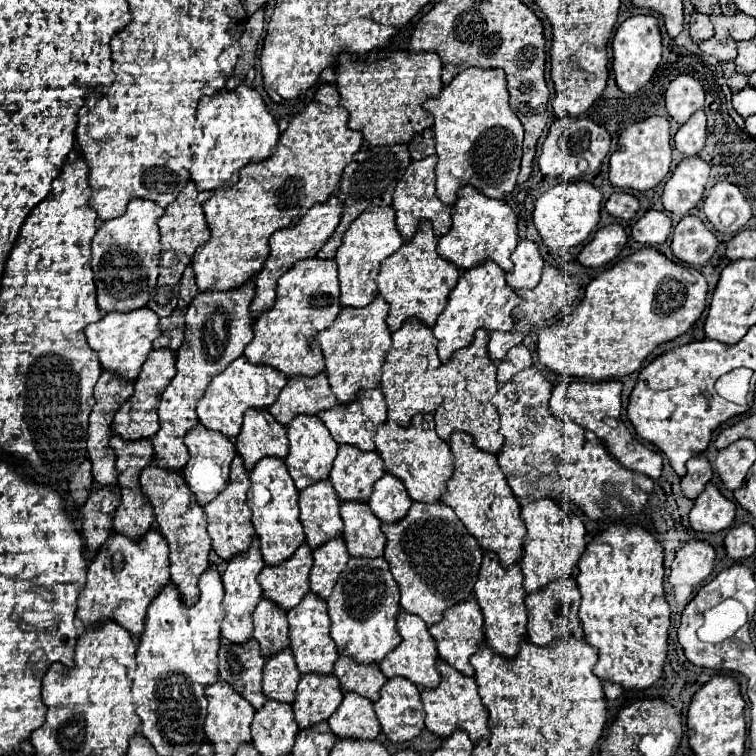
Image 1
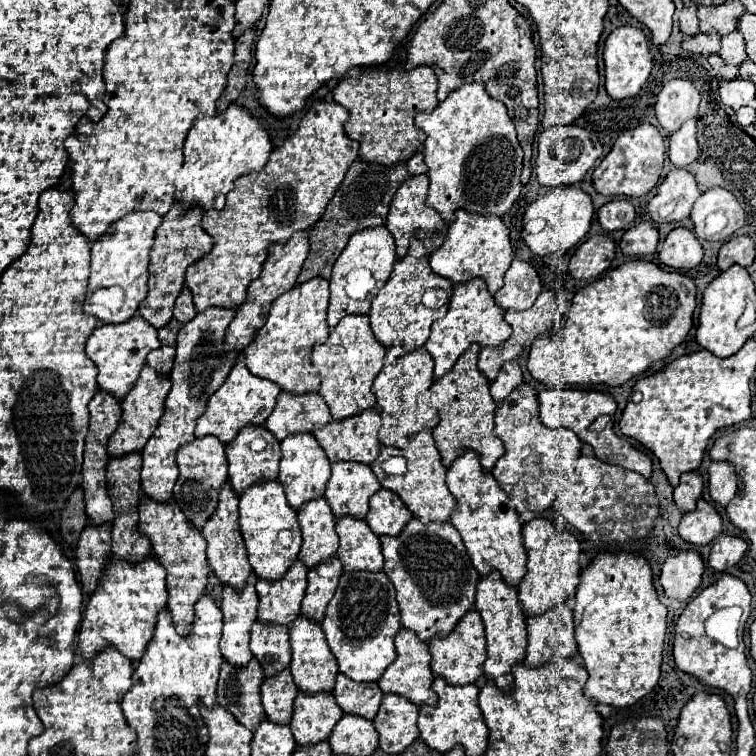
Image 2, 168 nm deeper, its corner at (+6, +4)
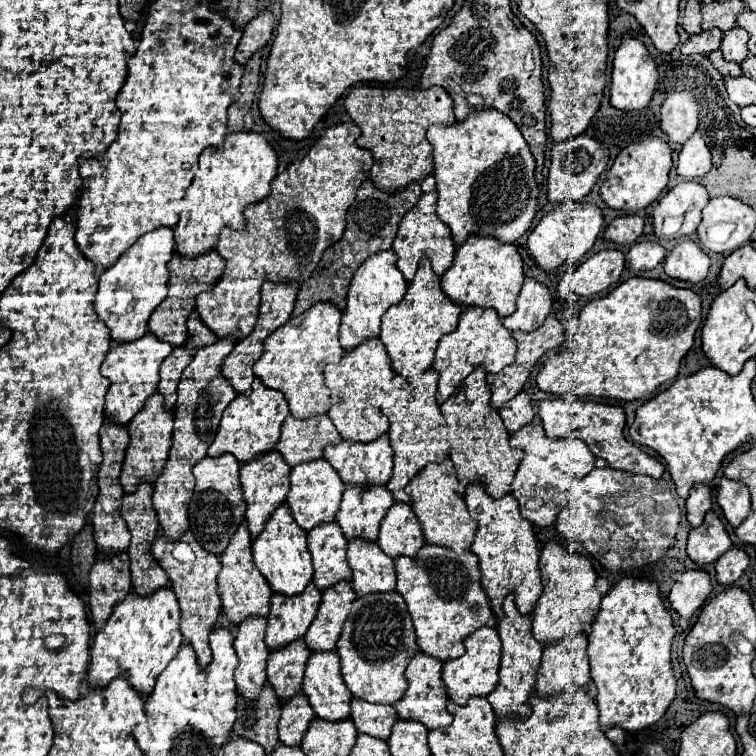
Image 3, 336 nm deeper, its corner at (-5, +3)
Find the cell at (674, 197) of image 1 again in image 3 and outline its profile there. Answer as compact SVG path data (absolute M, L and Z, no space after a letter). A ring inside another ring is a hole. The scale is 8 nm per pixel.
M695 180L673 186L653 210L653 232L665 240L683 238L697 230L701 210L709 202L709 192Z

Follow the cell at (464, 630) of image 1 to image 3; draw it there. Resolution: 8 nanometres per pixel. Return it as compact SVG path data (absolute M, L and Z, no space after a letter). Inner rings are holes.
M483 626L471 638L465 642L465 654L453 660L447 660L443 664L443 682L447 688L447 694L451 700L455 700L459 706L467 704L471 696L487 696L495 684L497 684L497 672L499 672L499 660L501 660L501 640L493 626Z

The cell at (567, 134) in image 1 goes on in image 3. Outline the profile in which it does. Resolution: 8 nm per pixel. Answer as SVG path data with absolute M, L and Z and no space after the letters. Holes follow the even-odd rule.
M579 134L571 140L557 142L551 148L551 168L547 176L547 196L551 202L579 202L595 186L599 174L609 162L609 150L587 134Z

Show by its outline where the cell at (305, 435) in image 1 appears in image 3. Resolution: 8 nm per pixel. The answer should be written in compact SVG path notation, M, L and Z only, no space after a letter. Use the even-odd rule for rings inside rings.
M317 458L313 462L301 462L291 470L291 488L287 494L287 504L291 506L291 514L295 516L295 522L303 530L311 530L321 522L335 520L335 512L339 508L343 490L345 484L339 478L337 470L333 470L333 466L325 458Z

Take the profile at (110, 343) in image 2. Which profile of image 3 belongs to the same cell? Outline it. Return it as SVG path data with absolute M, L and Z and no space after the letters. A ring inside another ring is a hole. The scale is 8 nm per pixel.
M147 332L141 338L125 344L113 344L107 352L107 358L101 364L101 374L111 380L105 400L105 414L119 424L127 424L137 410L143 408L145 400L157 390L159 384L159 366L173 352L173 346L159 340L155 334Z

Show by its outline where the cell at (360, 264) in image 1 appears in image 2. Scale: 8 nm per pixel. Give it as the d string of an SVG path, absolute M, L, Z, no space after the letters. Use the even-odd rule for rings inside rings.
M374 227L354 233L332 269L328 325L336 327L338 321L346 315L366 315L370 311L372 297L376 297L380 287L386 285L394 263L396 263L394 239L386 227Z

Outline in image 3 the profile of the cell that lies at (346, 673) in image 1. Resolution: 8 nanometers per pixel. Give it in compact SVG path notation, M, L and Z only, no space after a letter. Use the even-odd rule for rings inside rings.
M353 698L351 718L359 732L387 740L391 734L391 726L397 720L397 712L393 706L381 706L381 704L367 702L363 698Z

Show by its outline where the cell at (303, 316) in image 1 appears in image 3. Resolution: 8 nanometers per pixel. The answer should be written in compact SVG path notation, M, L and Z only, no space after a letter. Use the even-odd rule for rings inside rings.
M333 302L313 304L303 314L291 316L267 338L265 352L253 366L255 376L261 378L265 386L283 392L291 414L297 418L309 418L311 414L329 410L329 390L325 386L323 370L329 362L339 362L345 352L339 344L339 322L341 312Z

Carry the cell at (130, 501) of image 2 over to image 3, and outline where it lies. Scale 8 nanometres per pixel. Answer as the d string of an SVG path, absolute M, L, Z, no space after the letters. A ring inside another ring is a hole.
M143 480L143 482L139 482L139 486L133 494L123 496L123 504L121 504L121 516L125 518L125 522L129 526L129 532L131 532L131 544L127 548L127 554L131 558L131 578L133 578L135 590L139 590L141 594L149 594L151 590L169 584L169 578L167 578L165 570L159 566L159 562L151 554L151 542L153 542L153 538L157 536L157 530L159 530L157 514L155 514L153 504L151 504L151 494L153 494L153 484Z

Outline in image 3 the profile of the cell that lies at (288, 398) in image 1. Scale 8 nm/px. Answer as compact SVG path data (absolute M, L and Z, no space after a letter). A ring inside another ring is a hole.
M289 414L281 426L281 438L279 438L275 450L283 454L283 458L287 460L289 466L297 466L299 462L321 458L325 446L331 442L341 442L341 436L339 436L335 424L331 422L331 418L327 414L315 414L315 416L305 418L305 420Z

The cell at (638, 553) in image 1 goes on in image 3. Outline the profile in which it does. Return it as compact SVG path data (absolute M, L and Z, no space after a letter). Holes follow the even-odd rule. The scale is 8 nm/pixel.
M627 576L615 582L601 598L587 638L587 656L591 678L597 684L599 722L603 726L617 724L629 732L637 732L661 720L675 698L677 686L671 670L673 636L673 618L663 606L655 582Z

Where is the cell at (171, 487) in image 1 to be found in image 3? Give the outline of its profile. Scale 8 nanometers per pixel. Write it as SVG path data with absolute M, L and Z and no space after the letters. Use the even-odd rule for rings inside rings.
M189 530L178 541L171 541L165 534L159 534L153 540L153 556L161 564L161 568L167 572L171 586L177 594L177 600L181 606L181 634L195 650L199 664L207 666L211 662L211 648L209 648L207 636L221 610L221 598L219 598L219 586L217 586L217 574L221 570L221 562L215 554L207 552Z

